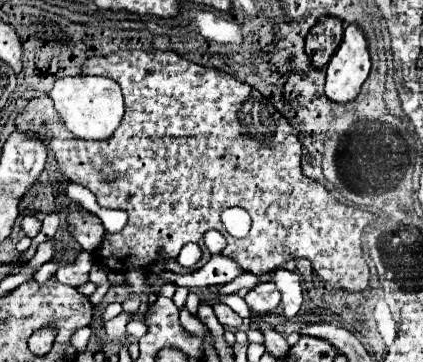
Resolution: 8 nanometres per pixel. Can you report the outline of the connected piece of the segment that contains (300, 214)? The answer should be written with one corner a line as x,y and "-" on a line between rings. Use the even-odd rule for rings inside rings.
117,51
117,53
111,53
111,55
105,55
105,57
89,57
83,65
83,73
85,75
101,75
101,77
111,77
113,81
117,81
123,89
123,97
125,97
125,115
121,119
121,125
119,129
105,141
83,141
83,139
77,139
71,131
67,131
65,123
61,121
59,115
49,115
49,97
39,97
39,99
33,99
25,111
17,117
17,129
19,131
35,131
35,133
43,133
45,135
45,143
47,147
53,151
53,157
61,169
63,175
67,175
71,179
71,183
77,183
77,185
83,185
87,187
95,197
97,197
97,203
101,207
107,207
107,209
125,209
129,219
131,219
131,255
101,255
99,257
99,249
95,251
95,261
105,265
109,271
117,271
117,273
127,273
127,269
131,267
137,267
137,269
143,269
143,267
149,267
157,261
165,261
165,269
167,271
175,271
175,273
193,273
197,269
203,267
207,261
209,261
209,251
203,243
203,233
209,231
209,229
217,229
225,235
227,239
227,247
223,249
221,255
225,257
231,257
243,271
249,271
253,275
263,275
263,273
273,273
277,269
283,267
285,261
289,259
309,259
313,263
313,269
317,271
317,275
337,287
337,289
345,289
345,291
363,291
367,285
369,285
369,267
363,259
363,251
361,251
361,233
367,225
375,223
375,215
365,211
365,209
357,209
357,207
349,207
349,205
343,205
339,201
333,199
333,195
317,181
305,177
301,173
301,141
299,141
299,135
295,133
295,129
285,121
285,117
257,91
253,89
251,85
247,83
241,83
239,79
235,79
233,75
229,73
221,73
217,69
209,69
209,67
201,67
201,65
195,65
183,57
179,57
177,53
173,51
153,51
153,53
147,53
147,51
-
111,163
117,171
119,171
119,177
113,181
113,183
105,183
101,179
101,167
-
231,205
237,205
237,207
243,207
251,219
253,219
253,225
251,225
251,231
249,231
249,237
245,239
235,239
235,237
229,237
225,227
221,225
221,211
231,207
-
185,243
197,243
203,251
203,257
197,265
193,267
181,267
177,263
177,255
181,251
181,247

